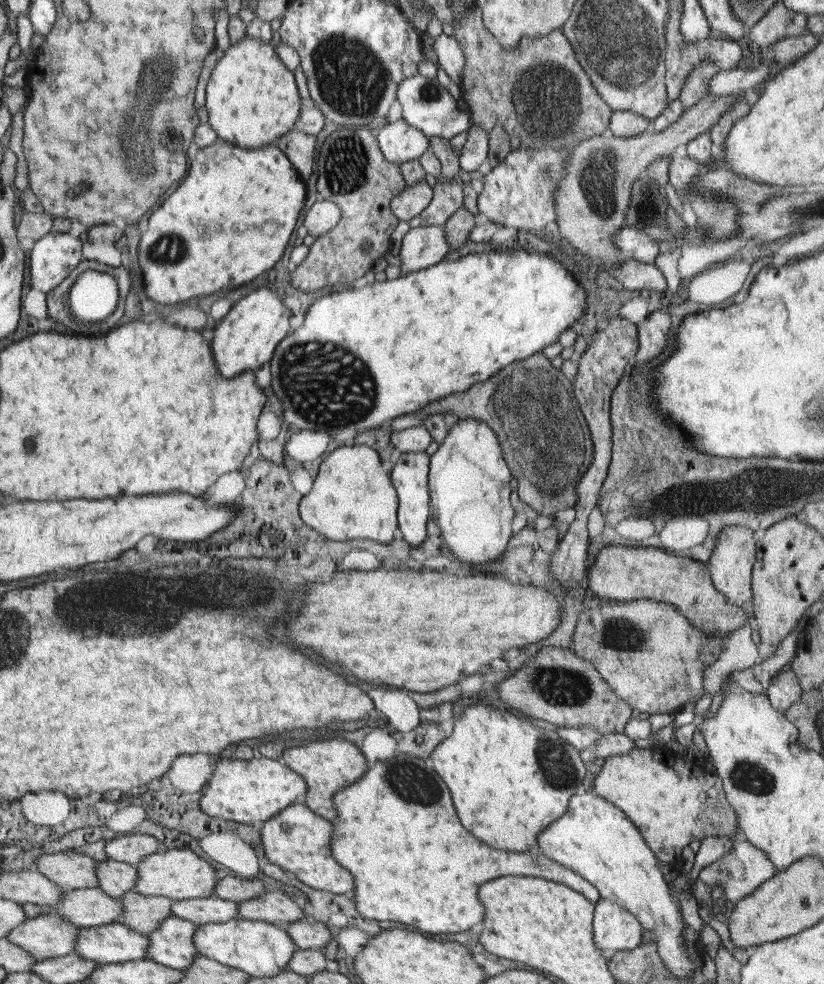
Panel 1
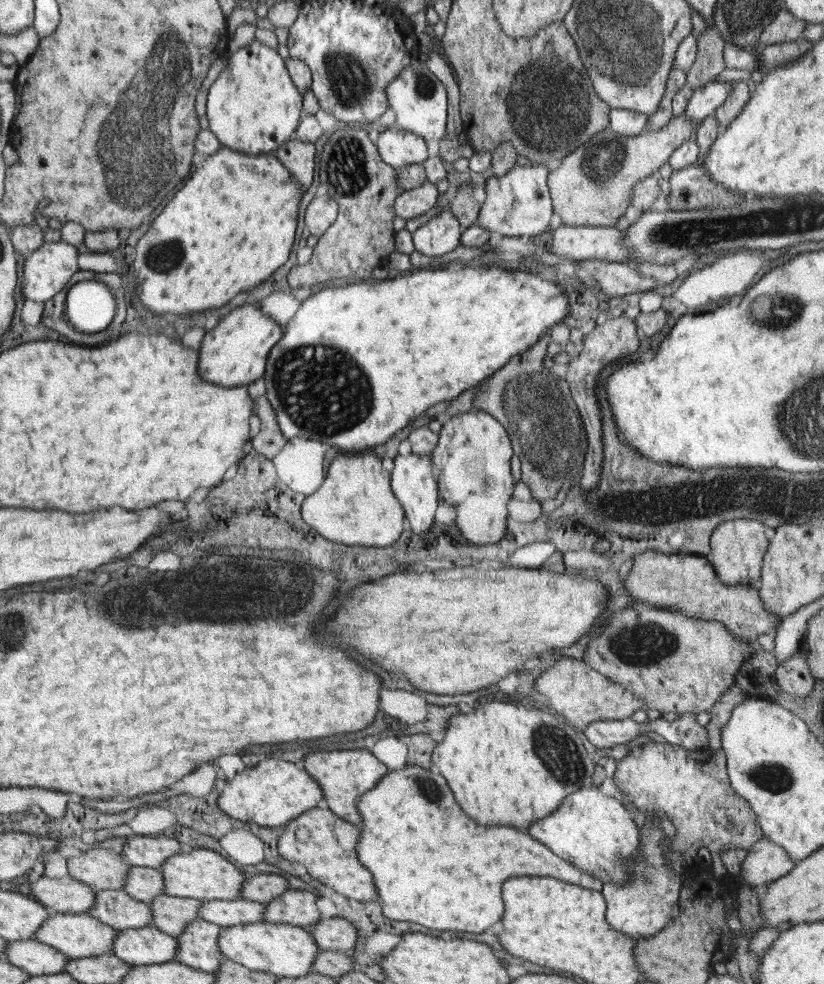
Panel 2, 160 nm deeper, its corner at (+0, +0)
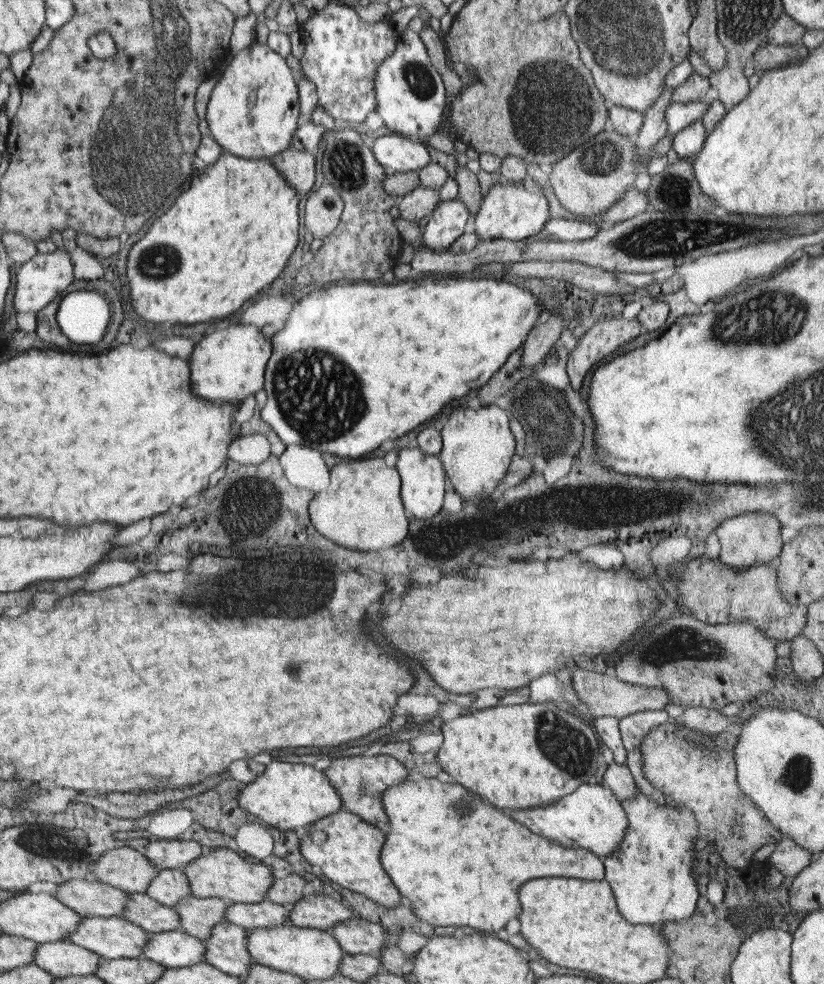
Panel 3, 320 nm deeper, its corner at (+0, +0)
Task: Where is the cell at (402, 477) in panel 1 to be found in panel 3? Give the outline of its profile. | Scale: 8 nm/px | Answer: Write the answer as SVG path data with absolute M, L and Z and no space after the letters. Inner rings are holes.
M418 447L398 449L396 469L400 474L400 498L406 510L412 512L414 518L424 520L432 518L443 510L446 494L446 472L438 455L427 455Z

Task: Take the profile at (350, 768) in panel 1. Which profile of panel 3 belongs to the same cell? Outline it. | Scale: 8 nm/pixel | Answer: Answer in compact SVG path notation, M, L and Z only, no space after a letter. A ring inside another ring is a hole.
M379 754L338 758L330 767L324 769L330 784L338 791L343 802L343 809L358 815L362 820L378 827L386 828L389 818L382 804L382 795L388 788L411 778L413 772L392 756Z

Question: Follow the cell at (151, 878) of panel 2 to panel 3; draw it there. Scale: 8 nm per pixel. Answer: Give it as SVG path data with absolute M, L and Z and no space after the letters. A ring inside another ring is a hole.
M164 869L155 876L145 893L163 905L174 907L191 896L191 884L183 869Z

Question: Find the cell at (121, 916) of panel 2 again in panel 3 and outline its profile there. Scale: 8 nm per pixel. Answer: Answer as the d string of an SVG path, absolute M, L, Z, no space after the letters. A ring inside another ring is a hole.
M129 893L129 904L125 908L124 920L131 920L140 928L146 929L148 932L168 932L169 930L179 930L181 927L181 916L173 907L163 905L160 901L154 900L146 893Z

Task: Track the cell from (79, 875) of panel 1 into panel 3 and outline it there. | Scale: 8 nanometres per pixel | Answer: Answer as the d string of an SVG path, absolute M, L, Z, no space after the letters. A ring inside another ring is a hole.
M134 848L107 850L93 864L93 878L129 893L145 893L159 871L153 862Z

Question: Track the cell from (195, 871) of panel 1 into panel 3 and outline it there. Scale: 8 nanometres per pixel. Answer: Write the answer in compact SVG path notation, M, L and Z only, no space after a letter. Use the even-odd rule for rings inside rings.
M225 846L206 850L200 858L185 866L183 871L191 884L191 896L196 898L216 897L232 903L258 903L267 898L266 892L274 884L274 874L270 866L266 866L264 863L248 862L238 853Z

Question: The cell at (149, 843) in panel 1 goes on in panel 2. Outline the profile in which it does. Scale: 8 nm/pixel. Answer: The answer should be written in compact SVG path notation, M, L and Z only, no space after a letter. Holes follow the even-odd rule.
M138 835L128 838L122 856L130 866L158 869L167 858L182 850L178 839L159 835Z

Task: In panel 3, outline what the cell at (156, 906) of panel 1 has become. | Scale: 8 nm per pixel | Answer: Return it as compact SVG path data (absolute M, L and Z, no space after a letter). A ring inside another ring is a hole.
M190 896L184 898L174 906L174 910L181 916L180 931L190 933L203 941L211 935L211 930L219 922L223 922L227 914L230 901L216 897L196 898Z

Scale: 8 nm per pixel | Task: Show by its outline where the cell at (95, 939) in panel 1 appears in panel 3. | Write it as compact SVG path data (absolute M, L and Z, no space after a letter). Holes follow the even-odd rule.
M180 930L152 932L143 958L167 968L192 967L204 962L204 941Z

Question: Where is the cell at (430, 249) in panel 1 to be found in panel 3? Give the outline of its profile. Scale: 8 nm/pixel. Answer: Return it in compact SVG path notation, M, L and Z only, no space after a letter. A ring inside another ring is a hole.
M458 199L442 201L433 210L426 223L422 244L432 252L446 252L449 246L464 233L464 226L470 216L465 202Z

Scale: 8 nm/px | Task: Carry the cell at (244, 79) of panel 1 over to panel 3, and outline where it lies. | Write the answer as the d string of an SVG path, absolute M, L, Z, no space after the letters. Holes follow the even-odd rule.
M256 41L253 42L250 46L246 47L246 49L240 50L240 53L232 58L230 64L222 69L221 77L218 79L218 82L214 85L214 88L210 93L205 117L211 137L220 144L224 151L239 157L245 157L246 159L271 158L272 156L285 151L292 143L293 136L297 132L296 128L298 128L298 116L300 116L298 110L301 110L301 104L298 104L298 87L299 86L296 86L294 76L292 76L292 70L290 70L288 64L286 64L286 60L268 48L267 44L265 45Z

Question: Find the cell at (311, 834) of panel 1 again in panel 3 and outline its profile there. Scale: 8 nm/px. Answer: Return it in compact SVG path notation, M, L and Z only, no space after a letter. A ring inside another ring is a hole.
M341 809L310 825L308 834L301 838L301 853L310 864L320 866L325 876L342 887L386 907L394 907L404 898L381 863L381 850L386 837L385 828Z

